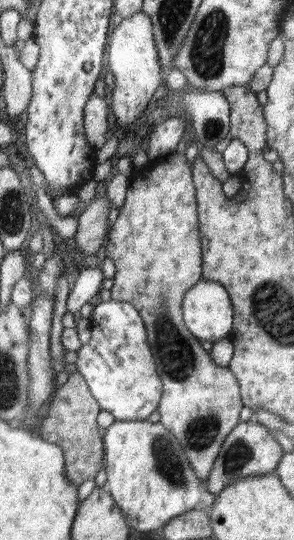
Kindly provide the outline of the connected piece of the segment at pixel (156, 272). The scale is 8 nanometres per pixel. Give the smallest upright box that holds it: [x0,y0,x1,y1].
[108,153,243,481]

